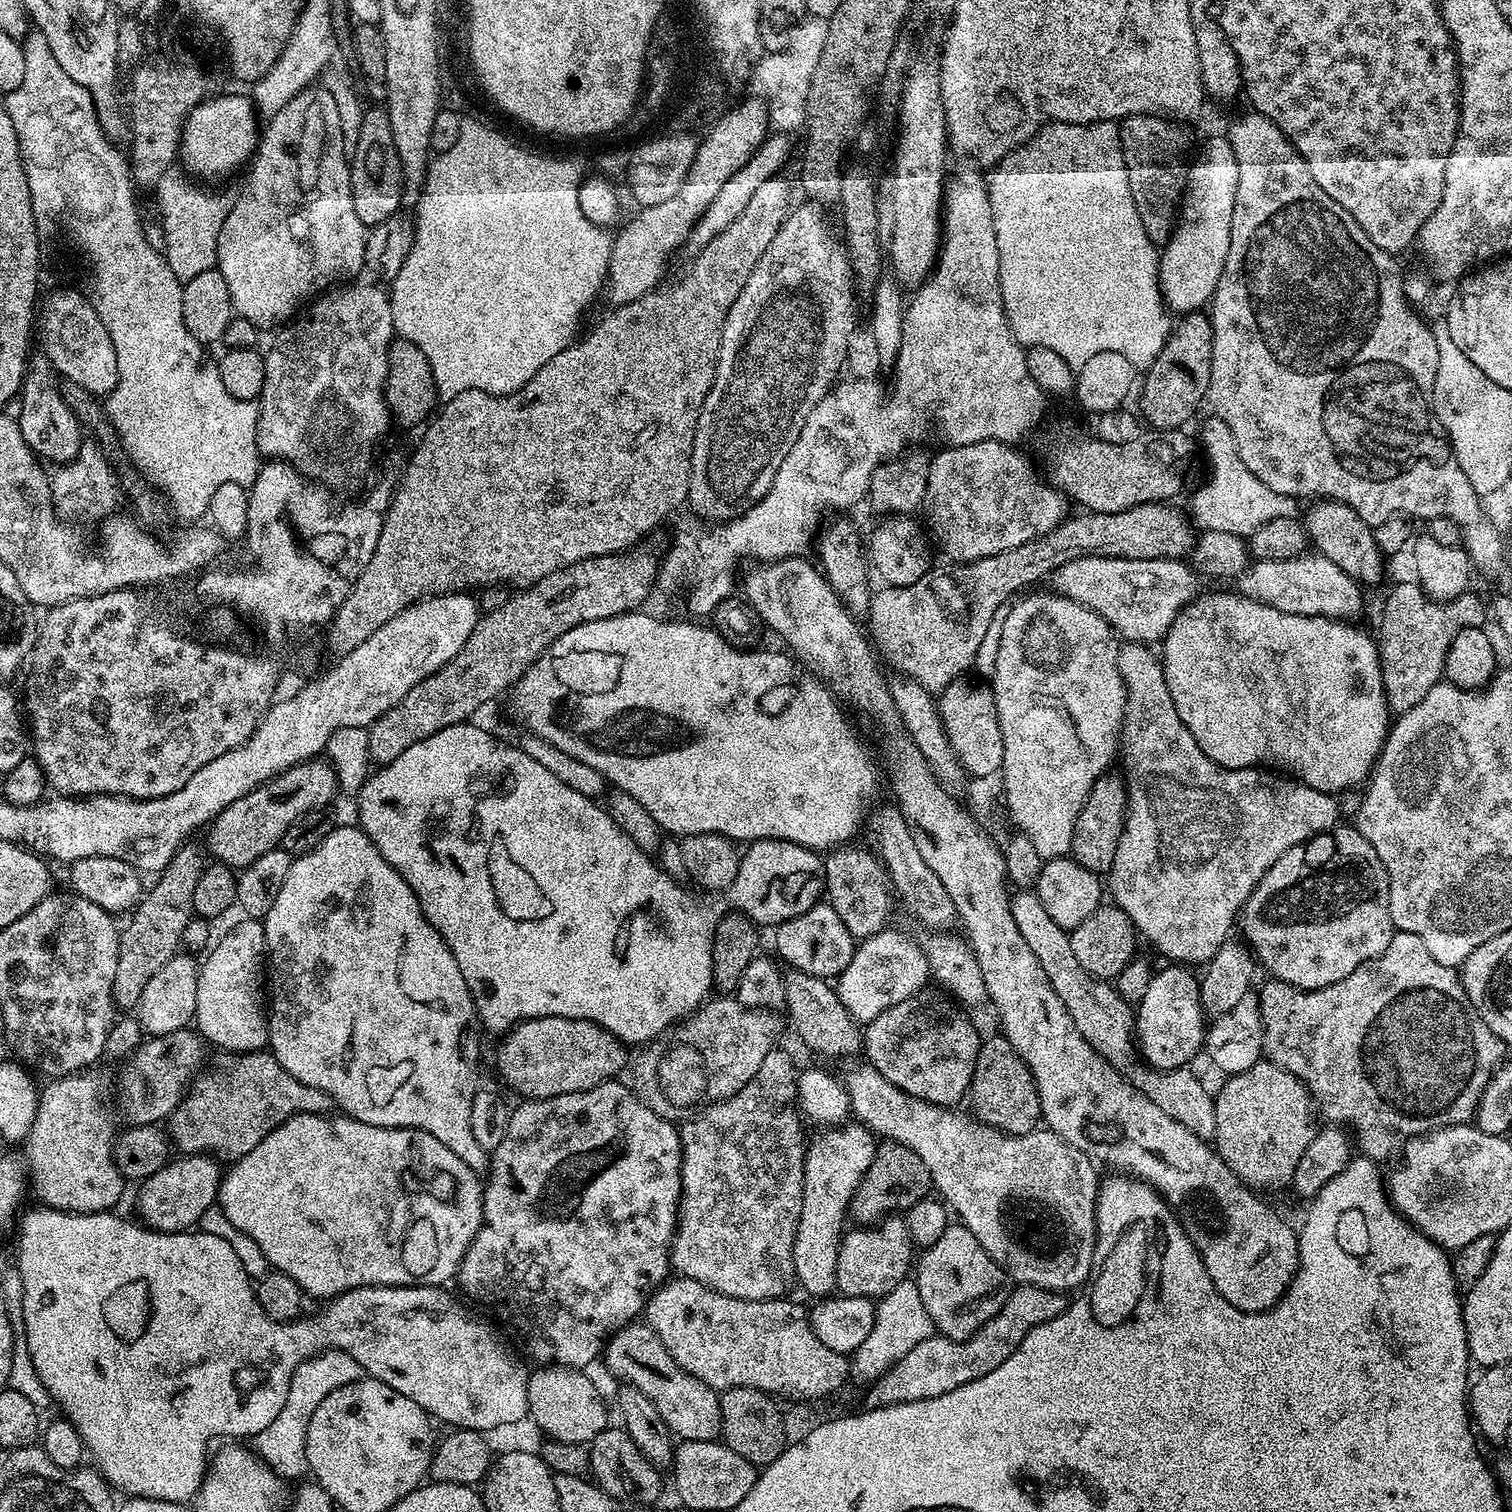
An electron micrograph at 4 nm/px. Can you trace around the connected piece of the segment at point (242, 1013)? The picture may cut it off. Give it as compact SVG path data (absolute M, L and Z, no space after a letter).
M244 918L216 945L198 968L195 1029L209 1044L235 1054L263 1051L268 1045L266 938L259 919Z

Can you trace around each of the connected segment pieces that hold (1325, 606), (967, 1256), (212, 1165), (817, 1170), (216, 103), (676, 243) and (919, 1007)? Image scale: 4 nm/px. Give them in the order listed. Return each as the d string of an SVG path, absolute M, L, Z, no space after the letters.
M1305 551L1302 556L1281 560L1252 560L1241 576L1235 577L1235 591L1241 596L1262 602L1274 610L1299 616L1325 616L1341 622L1351 621L1364 608L1360 597L1361 585L1350 577L1330 558L1315 551Z
M959 1222L949 1223L942 1238L921 1252L914 1264L914 1281L935 1331L951 1340L968 1340L1002 1310L1008 1300L1009 1281L990 1254L982 1250L978 1238Z
M184 1154L169 1159L168 1164L158 1170L158 1174L143 1181L139 1219L154 1232L186 1232L195 1229L203 1214L214 1207L220 1195L222 1168L216 1164L219 1163L207 1154Z
M848 1122L843 1126L832 1126L821 1136L811 1137L804 1154L804 1205L798 1222L798 1230L794 1238L794 1276L800 1284L809 1292L812 1298L828 1298L837 1291L836 1287L836 1263L838 1262L838 1250L842 1233L845 1231L844 1216L849 1215L852 1196L856 1193L856 1187L862 1182L866 1170L874 1162L874 1154L878 1147L878 1140L859 1122Z
M224 92L204 100L184 120L178 156L191 175L222 178L252 158L259 137L260 120L253 99Z
M746 101L739 110L727 116L716 127L716 131L709 131L699 141L694 162L682 186L678 186L677 193L666 198L666 202L658 202L649 208L641 207L640 213L620 233L615 233L606 281L606 296L608 292L613 305L634 302L653 291L665 279L663 276L668 268L668 259L683 244L689 243L693 226L706 210L706 206L714 202L718 190L722 190L726 183L726 178L730 178L730 174L744 166L760 148L760 143L768 139L770 129L767 110L769 109L763 104Z
M925 991L919 996L912 996L906 1002L898 1002L898 1006L890 1006L878 1018L868 1023L862 1032L862 1052L867 1063L873 1064L894 1086L898 1086L906 1094L931 1104L956 1106L960 1099L969 1095L972 1087L972 1075L976 1059L980 1053L982 1036L976 1033L972 1020L965 1009L955 999L943 1000L936 992Z

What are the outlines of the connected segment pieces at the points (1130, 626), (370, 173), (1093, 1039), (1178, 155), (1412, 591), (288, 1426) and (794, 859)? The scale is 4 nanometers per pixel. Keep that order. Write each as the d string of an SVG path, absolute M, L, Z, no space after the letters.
M1074 558L1052 573L1050 583L1061 596L1094 610L1117 637L1149 646L1155 645L1155 640L1163 641L1180 609L1202 591L1201 577L1187 563L1162 558Z
M383 107L372 108L363 113L361 130L356 144L350 148L350 186L354 198L354 214L362 218L366 226L386 222L386 218L401 211L400 199L404 193L402 162L398 150L394 150L394 134L390 134L390 118Z
M1020 890L1009 899L1014 922L1034 956L1040 962L1055 993L1074 1019L1078 1032L1082 1034L1092 1049L1112 1068L1117 1069L1124 1079L1129 1080L1154 1106L1170 1114L1174 1122L1182 1122L1200 1140L1209 1142L1216 1139L1216 1102L1213 1093L1204 1089L1204 1084L1191 1071L1191 1067L1158 1069L1142 1062L1138 1055L1138 1044L1134 1039L1136 1018L1131 1003L1126 1002L1117 989L1100 977L1090 975L1078 963L1074 950L1070 949L1069 933L1054 922L1036 894L1030 890Z
M1159 114L1155 116L1128 116L1125 120L1119 121L1118 124L1120 146L1124 150L1124 161L1126 162L1126 174L1130 178L1130 194L1134 198L1134 206L1142 218L1142 226L1150 238L1150 242L1157 246L1167 244L1172 236L1174 221L1177 219L1184 189L1188 183L1190 167L1188 151L1192 148L1192 140L1184 128L1187 127L1181 121Z
M1411 583L1394 585L1380 612L1378 651L1382 686L1388 711L1393 717L1418 706L1418 702L1422 702L1422 698L1426 698L1426 694L1441 683L1446 650L1450 650L1450 642L1454 642L1459 632L1467 628L1484 628L1486 624L1486 604L1475 596L1475 591L1466 591L1453 600L1431 600L1419 583Z
M331 1348L329 1352L319 1352L309 1360L304 1360L294 1370L294 1378L290 1378L290 1390L286 1390L286 1403L282 1406L274 1422L266 1426L254 1437L254 1451L276 1476L291 1482L295 1476L305 1475L308 1472L306 1458L306 1430L310 1430L310 1418L314 1418L314 1410L318 1410L320 1403L338 1386L350 1386L350 1382L365 1379L364 1367L348 1352Z
M764 839L751 841L745 848L740 857L738 874L735 875L734 882L731 887L727 889L726 897L728 896L731 904L729 904L735 911L740 911L744 916L750 917L758 926L769 926L769 928L775 927L784 921L789 921L790 918L797 917L800 914L804 914L806 910L810 909L816 903L819 903L821 896L823 895L823 877L820 873L823 871L823 859L810 848L804 848L801 844L792 843L789 840L780 839Z

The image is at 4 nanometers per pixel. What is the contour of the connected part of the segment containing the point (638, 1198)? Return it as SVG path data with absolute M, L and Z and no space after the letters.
M613 1078L578 1094L558 1094L545 1100L524 1100L512 1108L506 1138L490 1154L490 1163L483 1185L484 1219L477 1236L461 1260L458 1271L460 1288L484 1308L496 1312L505 1329L509 1328L524 1343L524 1348L540 1366L587 1369L587 1364L597 1363L611 1333L631 1324L643 1313L648 1297L665 1283L670 1276L670 1249L676 1234L680 1211L680 1163L684 1150L680 1147L679 1127L671 1120L664 1120L650 1106L638 1099L627 1083L619 1084Z

